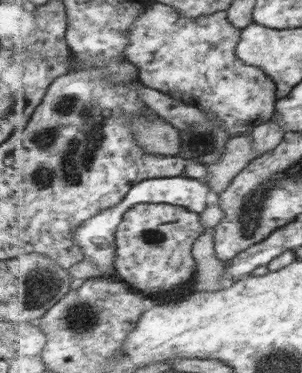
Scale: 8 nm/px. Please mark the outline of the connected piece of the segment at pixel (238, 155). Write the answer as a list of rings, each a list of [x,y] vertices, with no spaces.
[[[253,133],[235,136],[227,143],[223,158],[207,166],[205,181],[215,193],[221,195],[256,158],[258,155],[255,152]]]

